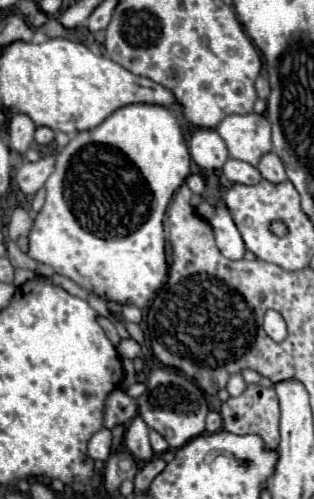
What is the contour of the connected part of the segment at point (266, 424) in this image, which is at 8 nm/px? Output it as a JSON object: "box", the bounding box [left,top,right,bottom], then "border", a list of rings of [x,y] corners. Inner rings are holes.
{"box":[220,384,280,450],"border":[[[250,384],[240,396],[228,398],[222,404],[220,416],[222,416],[226,432],[234,432],[238,436],[256,434],[256,436],[260,436],[264,440],[266,450],[276,450],[278,448],[278,440],[280,440],[280,430],[278,430],[280,408],[278,408],[278,398],[276,398],[274,388],[264,388],[260,384]]]}

